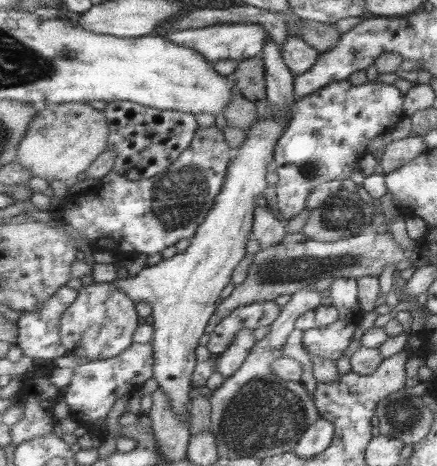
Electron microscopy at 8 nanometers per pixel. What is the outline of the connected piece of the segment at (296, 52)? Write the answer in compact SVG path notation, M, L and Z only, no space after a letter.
M300 36L285 38L285 46L280 47L281 58L296 75L304 73L317 62L320 52L307 44Z

